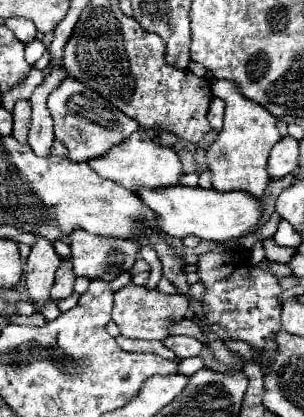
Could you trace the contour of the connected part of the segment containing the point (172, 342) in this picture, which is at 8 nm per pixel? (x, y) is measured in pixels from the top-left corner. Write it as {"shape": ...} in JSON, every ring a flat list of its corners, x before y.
{"shape":[[169,336,163,342,167,348,171,348,179,360,183,358,191,358,191,356,199,356,203,350,203,344,191,336]]}

